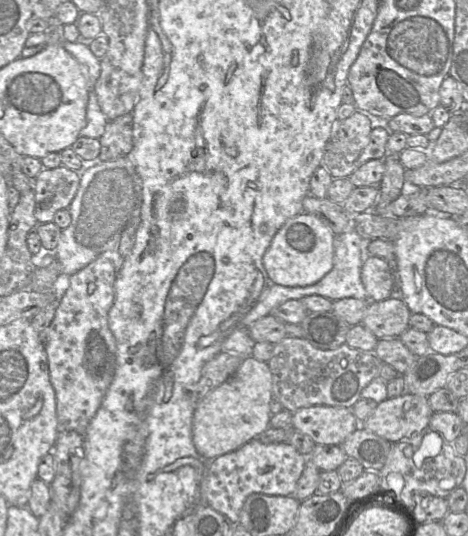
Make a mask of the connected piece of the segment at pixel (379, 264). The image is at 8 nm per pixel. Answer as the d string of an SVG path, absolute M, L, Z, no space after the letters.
M365 257L361 269L361 280L368 293L369 301L384 301L395 294L396 274L380 257Z

